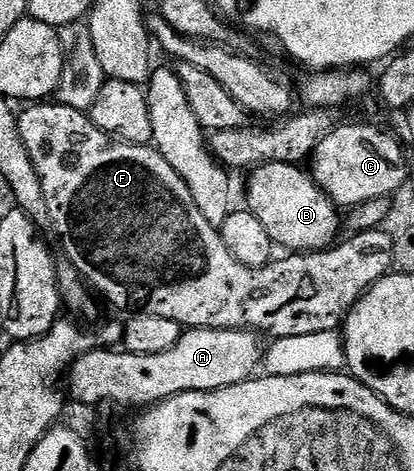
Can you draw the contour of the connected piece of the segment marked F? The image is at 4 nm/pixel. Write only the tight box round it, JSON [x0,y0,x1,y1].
[18,103,395,338]

